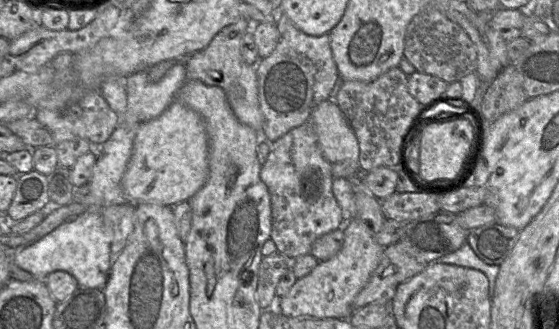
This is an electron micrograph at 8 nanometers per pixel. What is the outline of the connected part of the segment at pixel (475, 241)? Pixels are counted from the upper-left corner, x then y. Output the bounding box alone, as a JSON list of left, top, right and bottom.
[467,223,520,265]

